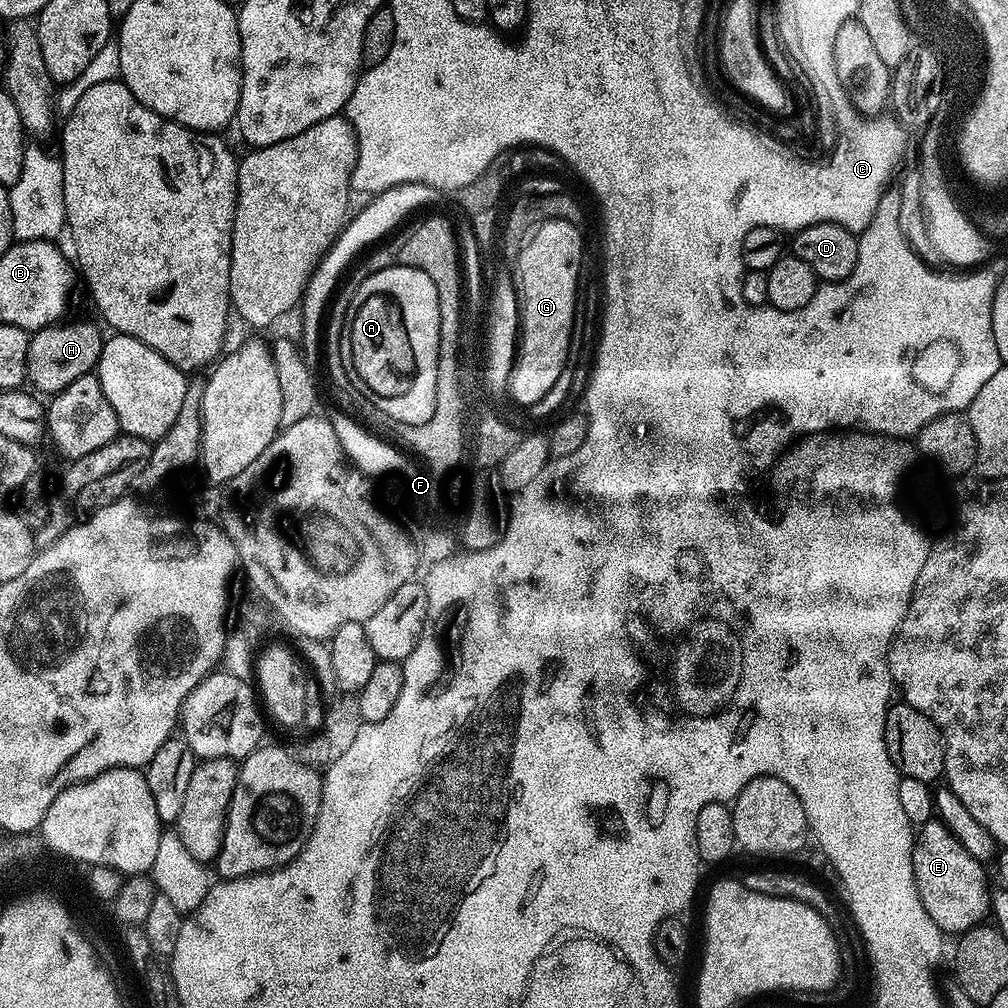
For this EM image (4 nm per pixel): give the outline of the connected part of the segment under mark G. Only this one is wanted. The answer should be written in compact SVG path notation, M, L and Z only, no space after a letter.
M547 220L545 224L536 225L515 256L519 335L507 395L521 406L538 402L538 398L554 386L558 374L562 374L562 366L570 363L568 351L578 309L576 283L584 260L584 236L580 230L565 220Z

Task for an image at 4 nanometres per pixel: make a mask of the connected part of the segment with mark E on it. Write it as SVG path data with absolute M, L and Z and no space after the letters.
M933 818L919 825L912 845L912 869L918 898L926 906L926 914L934 918L941 932L963 934L976 924L985 923L990 912L990 887L985 865L966 854L966 846L950 834L939 819Z

